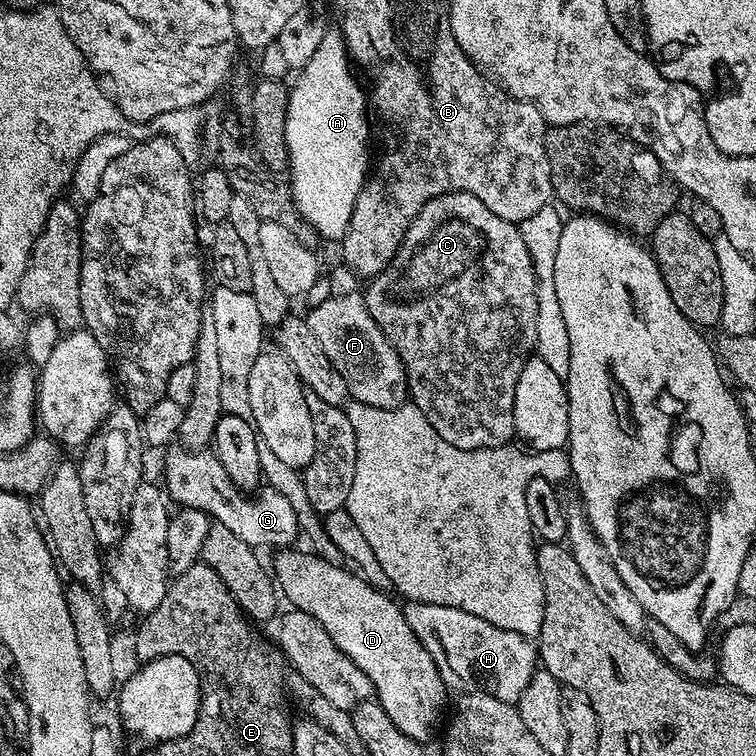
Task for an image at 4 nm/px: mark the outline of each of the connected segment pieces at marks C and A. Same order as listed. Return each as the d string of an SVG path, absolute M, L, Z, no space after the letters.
M448 192L422 206L386 270L371 277L367 284L364 304L377 326L396 345L406 370L411 403L426 414L426 422L458 450L511 445L516 436L514 390L522 366L536 351L538 330L534 262L519 227L498 218L494 210L486 210L474 194Z
M325 31L322 42L319 42L318 48L315 50L313 57L305 64L304 68L299 70L296 81L291 81L288 90L288 105L286 106L286 150L288 151L288 167L287 175L292 175L290 179L290 191L292 201L296 203L296 210L300 213L301 221L306 225L309 224L316 232L321 232L328 240L343 241L344 236L348 232L350 226L350 214L354 214L354 202L358 198L358 194L362 190L366 177L370 172L370 160L368 164L368 116L370 120L370 100L360 89L360 84L356 81L357 73L354 71L354 65L348 54L348 47L344 45L343 35L339 31Z

